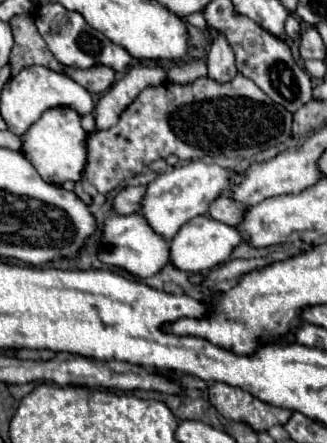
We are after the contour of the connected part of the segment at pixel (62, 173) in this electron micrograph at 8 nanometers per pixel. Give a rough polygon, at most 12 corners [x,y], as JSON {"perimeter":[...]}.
{"perimeter":[[50,108],[22,136],[46,182],[82,180],[86,138],[74,108]]}

